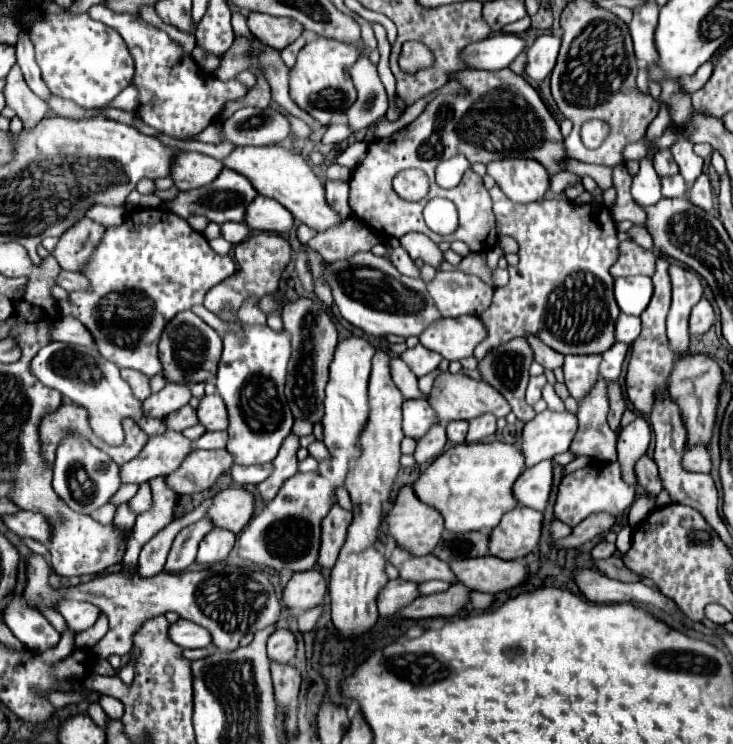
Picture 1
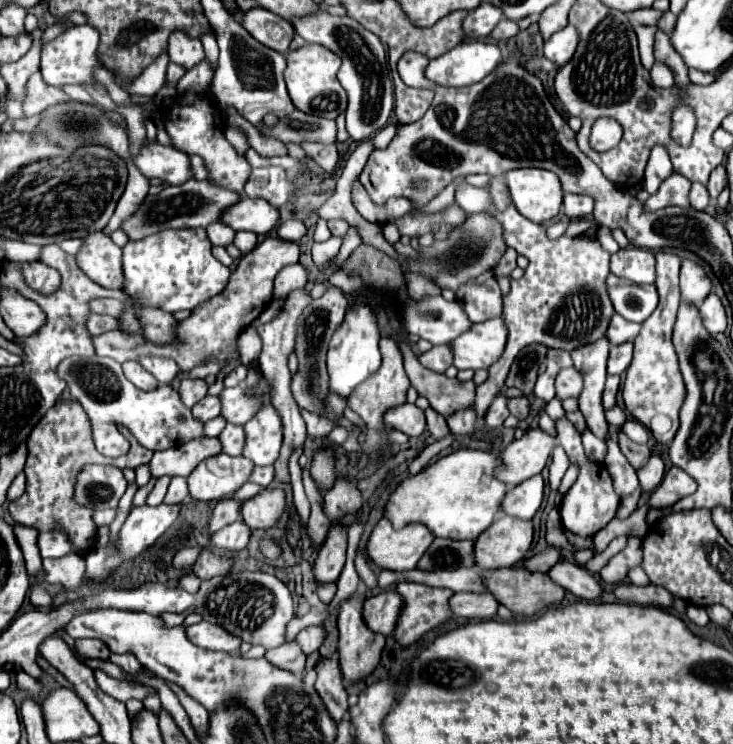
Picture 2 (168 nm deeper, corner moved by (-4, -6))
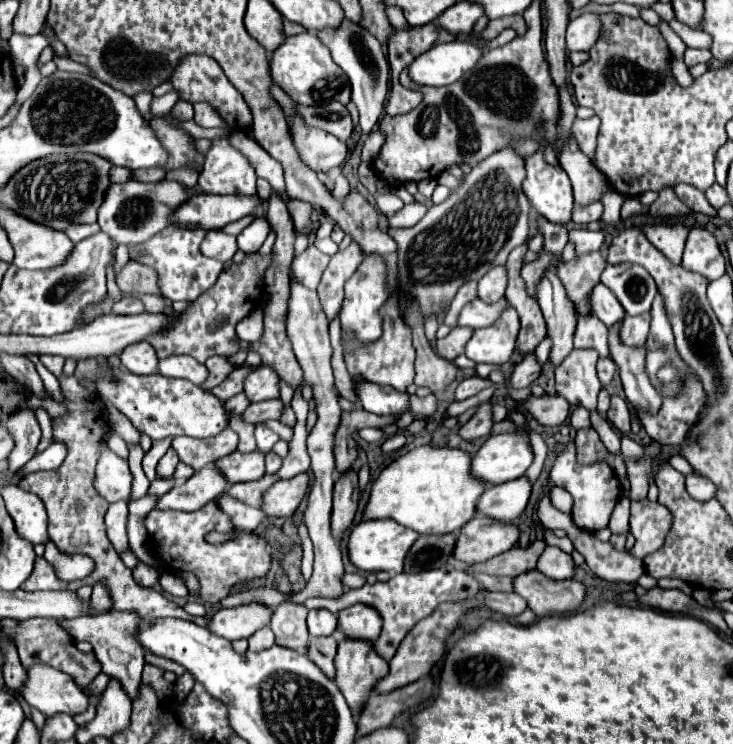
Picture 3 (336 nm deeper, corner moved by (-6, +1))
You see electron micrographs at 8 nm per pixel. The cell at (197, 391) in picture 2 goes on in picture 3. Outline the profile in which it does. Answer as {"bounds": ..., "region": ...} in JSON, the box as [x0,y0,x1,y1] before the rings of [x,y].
{"bounds":[202,358,234,390],"region":[[[208,358],[206,368],[210,370],[208,380],[202,384],[204,390],[212,390],[214,386],[218,386],[220,382],[224,382],[224,378],[228,378],[228,374],[234,370],[234,364],[230,364],[228,358]]]}

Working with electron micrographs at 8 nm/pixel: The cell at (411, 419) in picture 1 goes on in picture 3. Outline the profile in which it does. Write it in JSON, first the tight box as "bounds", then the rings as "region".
{"bounds":[352,382,408,414],"region":[[[352,382],[364,410],[372,414],[402,414],[408,410],[408,394],[392,390],[390,386],[376,386],[374,382]]]}

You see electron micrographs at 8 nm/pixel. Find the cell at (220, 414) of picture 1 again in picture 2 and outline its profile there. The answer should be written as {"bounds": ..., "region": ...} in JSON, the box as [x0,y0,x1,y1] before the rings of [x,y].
{"bounds":[220,371,260,425],"region":[[[256,371],[248,373],[248,377],[236,385],[234,389],[224,389],[220,393],[220,401],[222,401],[222,417],[228,421],[228,423],[234,423],[234,425],[244,425],[246,421],[250,421],[250,417],[254,417],[254,411],[258,409],[260,401],[254,397],[248,397],[246,395],[246,389],[254,387],[256,381],[260,379],[260,375]]]}

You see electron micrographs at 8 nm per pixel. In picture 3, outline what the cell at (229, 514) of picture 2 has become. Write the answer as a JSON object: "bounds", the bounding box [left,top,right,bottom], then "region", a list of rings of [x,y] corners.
{"bounds":[228,476,280,508],"region":[[[262,476],[260,480],[254,480],[254,482],[242,482],[242,484],[232,484],[228,488],[228,494],[234,496],[234,498],[240,498],[242,502],[246,502],[248,506],[254,506],[254,508],[262,508],[262,498],[264,498],[264,492],[274,484],[278,482],[280,478],[278,476]]]}

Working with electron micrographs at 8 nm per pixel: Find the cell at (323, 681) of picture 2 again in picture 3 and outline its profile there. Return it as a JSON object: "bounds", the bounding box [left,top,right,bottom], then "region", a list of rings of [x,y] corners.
{"bounds":[308,636,336,678],"region":[[[324,636],[324,638],[310,638],[308,642],[308,656],[312,662],[320,666],[320,670],[328,676],[334,678],[334,656],[336,656],[336,638],[334,636]]]}

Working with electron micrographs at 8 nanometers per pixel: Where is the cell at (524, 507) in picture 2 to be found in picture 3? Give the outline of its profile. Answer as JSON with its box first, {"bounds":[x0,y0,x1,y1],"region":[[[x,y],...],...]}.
{"bounds":[476,476,532,522],"region":[[[524,476],[498,486],[486,486],[480,502],[476,504],[476,510],[478,514],[484,514],[488,518],[510,522],[524,512],[530,492],[532,486]]]}

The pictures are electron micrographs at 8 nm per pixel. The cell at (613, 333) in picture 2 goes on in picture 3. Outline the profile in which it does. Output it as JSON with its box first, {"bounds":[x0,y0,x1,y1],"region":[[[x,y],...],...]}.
{"bounds":[588,282,624,326],"region":[[[602,282],[594,286],[588,302],[590,302],[592,314],[596,314],[606,326],[612,326],[624,318],[624,308],[620,306],[618,298]]]}

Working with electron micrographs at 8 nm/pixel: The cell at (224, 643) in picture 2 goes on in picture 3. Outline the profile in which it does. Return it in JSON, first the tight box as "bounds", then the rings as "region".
{"bounds":[210,604,274,640],"region":[[[246,604],[236,608],[224,608],[210,616],[210,632],[224,636],[228,640],[240,640],[250,638],[256,630],[264,628],[274,610],[264,604]]]}

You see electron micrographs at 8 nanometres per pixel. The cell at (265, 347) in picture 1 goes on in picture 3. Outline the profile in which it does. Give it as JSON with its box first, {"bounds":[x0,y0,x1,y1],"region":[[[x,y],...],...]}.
{"bounds":[254,426,280,454],"region":[[[256,426],[256,432],[254,432],[254,438],[256,438],[256,446],[260,452],[268,454],[272,450],[272,446],[280,440],[276,432],[272,432],[270,428],[266,426]]]}

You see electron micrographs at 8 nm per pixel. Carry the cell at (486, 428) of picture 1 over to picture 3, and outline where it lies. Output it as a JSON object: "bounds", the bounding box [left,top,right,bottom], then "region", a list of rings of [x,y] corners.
{"bounds":[510,354,542,388],"region":[[[532,354],[532,358],[524,358],[520,364],[516,364],[512,378],[510,378],[510,386],[526,388],[540,376],[540,372],[542,372],[542,364],[538,362],[536,354]]]}

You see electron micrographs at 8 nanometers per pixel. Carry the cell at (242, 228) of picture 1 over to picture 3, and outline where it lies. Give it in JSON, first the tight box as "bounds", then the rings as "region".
{"bounds":[238,218,270,254],"region":[[[256,218],[248,228],[242,230],[242,234],[238,236],[238,248],[246,254],[258,252],[260,246],[264,244],[266,236],[270,234],[270,224],[266,218]]]}

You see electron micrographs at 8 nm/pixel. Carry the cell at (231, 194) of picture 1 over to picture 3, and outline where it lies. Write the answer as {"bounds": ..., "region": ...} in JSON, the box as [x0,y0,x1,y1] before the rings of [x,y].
{"bounds":[98,182,194,244],"region":[[[124,182],[124,184],[110,184],[104,192],[104,202],[98,210],[98,224],[100,228],[116,238],[118,244],[140,244],[152,238],[156,232],[164,230],[168,226],[168,216],[192,196],[194,192],[186,192],[182,184],[178,182],[156,182],[156,184],[144,184],[144,182]]]}

